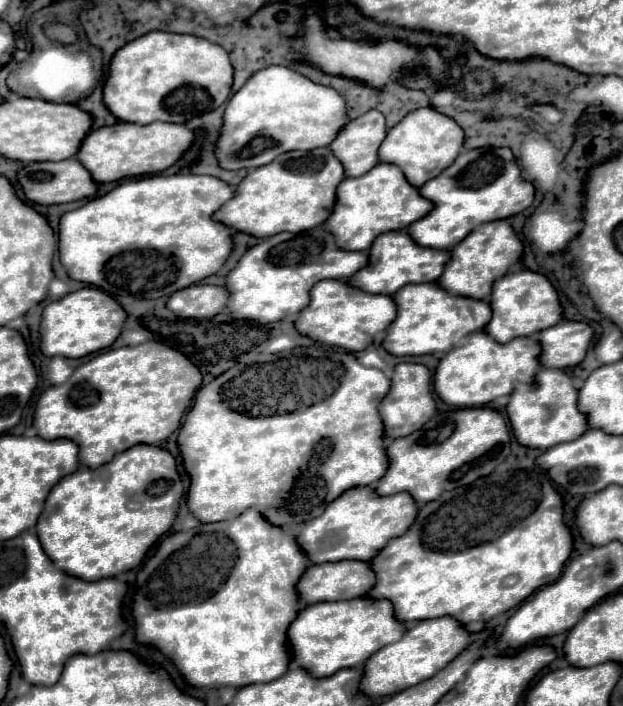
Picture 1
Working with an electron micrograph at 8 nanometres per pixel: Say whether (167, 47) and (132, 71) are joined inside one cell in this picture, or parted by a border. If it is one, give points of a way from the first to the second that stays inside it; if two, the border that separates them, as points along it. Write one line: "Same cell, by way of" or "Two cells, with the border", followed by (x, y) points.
Same cell, by way of (153, 63)

